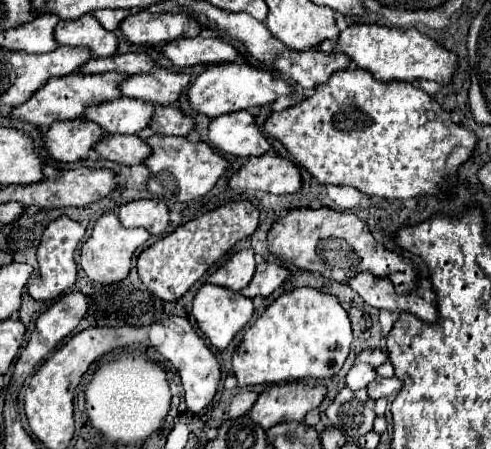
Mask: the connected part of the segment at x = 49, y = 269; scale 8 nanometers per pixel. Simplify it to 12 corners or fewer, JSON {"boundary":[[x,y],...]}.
{"boundary":[[52,221],[36,251],[30,297],[52,301],[76,283],[78,221]]}

